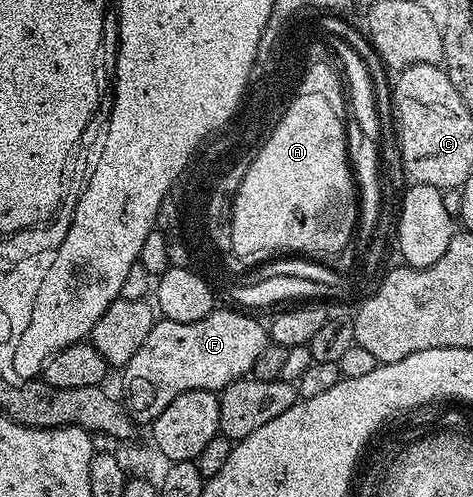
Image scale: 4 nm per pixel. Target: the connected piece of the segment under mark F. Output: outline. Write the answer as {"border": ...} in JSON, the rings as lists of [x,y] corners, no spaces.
{"border":[[[215,308],[203,320],[194,322],[154,321],[147,340],[123,367],[125,398],[123,405],[134,423],[152,424],[179,396],[188,390],[220,392],[252,371],[259,352],[267,345],[267,330],[249,312],[237,308]]]}

